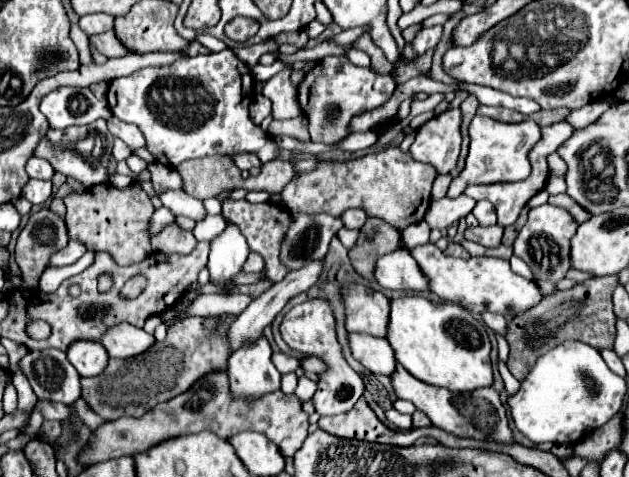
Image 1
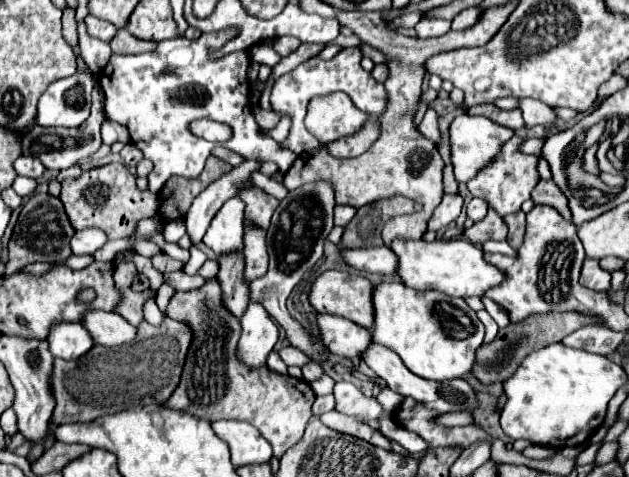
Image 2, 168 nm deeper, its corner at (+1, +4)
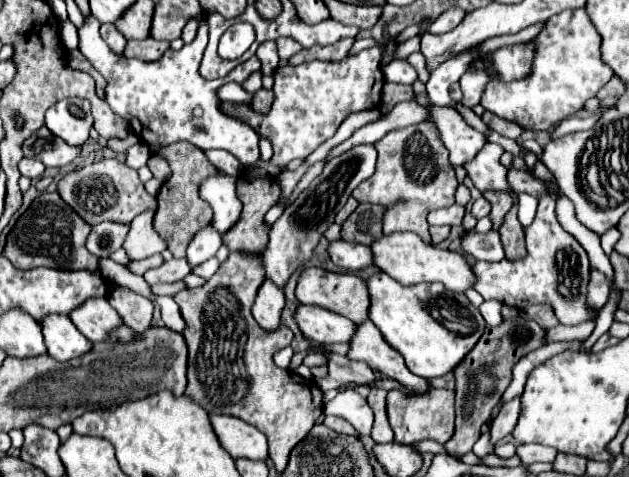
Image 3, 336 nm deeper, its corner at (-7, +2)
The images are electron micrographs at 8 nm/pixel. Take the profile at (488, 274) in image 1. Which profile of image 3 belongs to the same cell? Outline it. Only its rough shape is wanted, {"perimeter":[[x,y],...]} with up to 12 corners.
{"perimeter":[[414,232],[382,236],[376,266],[406,286],[442,282],[452,292],[478,276],[462,252]]}

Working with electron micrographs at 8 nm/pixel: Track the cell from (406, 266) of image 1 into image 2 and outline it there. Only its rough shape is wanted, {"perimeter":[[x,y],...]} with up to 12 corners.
{"perimeter":[[388,246],[344,250],[342,260],[360,272],[396,274]]}

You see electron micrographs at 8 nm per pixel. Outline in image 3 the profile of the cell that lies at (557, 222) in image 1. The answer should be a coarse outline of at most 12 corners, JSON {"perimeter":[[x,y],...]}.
{"perimeter":[[538,202],[520,262],[476,262],[476,290],[516,310],[594,320],[588,254]]}

